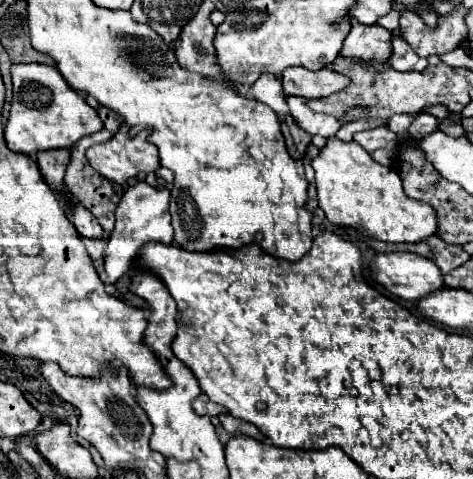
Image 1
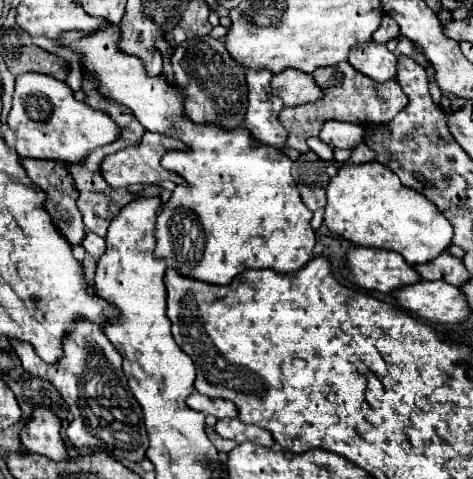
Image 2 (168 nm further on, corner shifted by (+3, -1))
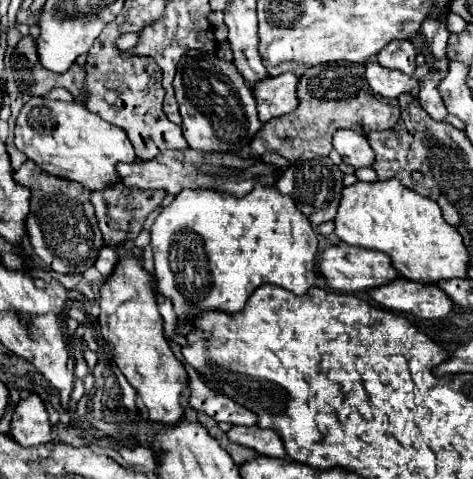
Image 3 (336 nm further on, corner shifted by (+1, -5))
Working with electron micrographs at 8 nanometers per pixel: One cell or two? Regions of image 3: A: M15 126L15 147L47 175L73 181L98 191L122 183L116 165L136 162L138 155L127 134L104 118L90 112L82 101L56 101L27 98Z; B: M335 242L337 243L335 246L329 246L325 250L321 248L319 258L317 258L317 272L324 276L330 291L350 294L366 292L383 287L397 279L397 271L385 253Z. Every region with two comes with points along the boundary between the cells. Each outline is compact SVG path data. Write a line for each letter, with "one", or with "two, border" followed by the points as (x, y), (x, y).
A: one
B: one

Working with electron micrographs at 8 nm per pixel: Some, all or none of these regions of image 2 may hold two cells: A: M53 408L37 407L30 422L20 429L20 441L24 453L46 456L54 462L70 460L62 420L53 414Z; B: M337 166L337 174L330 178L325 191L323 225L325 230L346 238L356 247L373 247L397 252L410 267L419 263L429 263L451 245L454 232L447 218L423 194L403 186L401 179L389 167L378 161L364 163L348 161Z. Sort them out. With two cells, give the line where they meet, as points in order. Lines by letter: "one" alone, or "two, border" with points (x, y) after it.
A: one
B: one

